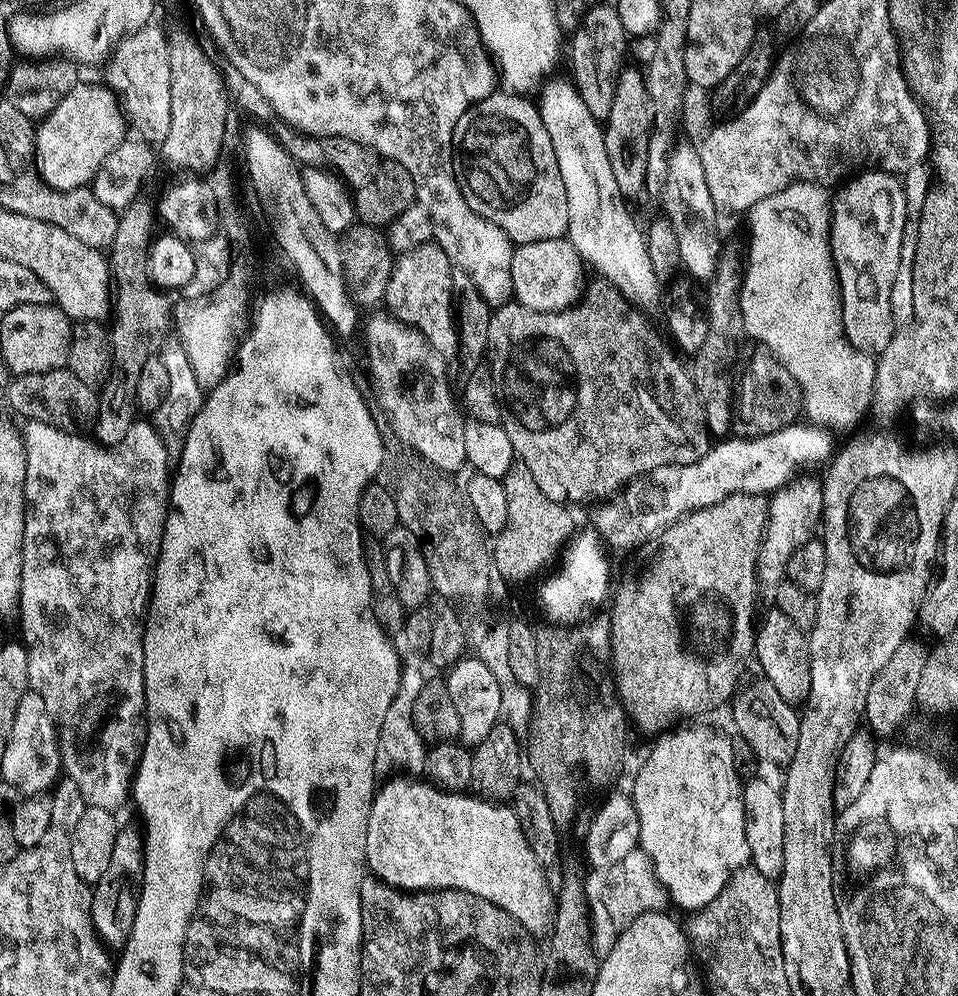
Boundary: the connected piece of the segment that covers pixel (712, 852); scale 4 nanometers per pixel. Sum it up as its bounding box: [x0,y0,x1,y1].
[630,728,751,909]

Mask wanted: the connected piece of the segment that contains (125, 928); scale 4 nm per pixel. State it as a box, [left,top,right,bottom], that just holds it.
[92,827,144,949]

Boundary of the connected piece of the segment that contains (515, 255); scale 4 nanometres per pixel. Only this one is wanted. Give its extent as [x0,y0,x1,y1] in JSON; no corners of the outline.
[510,238,586,312]

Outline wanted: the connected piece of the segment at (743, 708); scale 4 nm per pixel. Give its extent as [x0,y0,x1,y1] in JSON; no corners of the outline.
[731,678,802,765]

